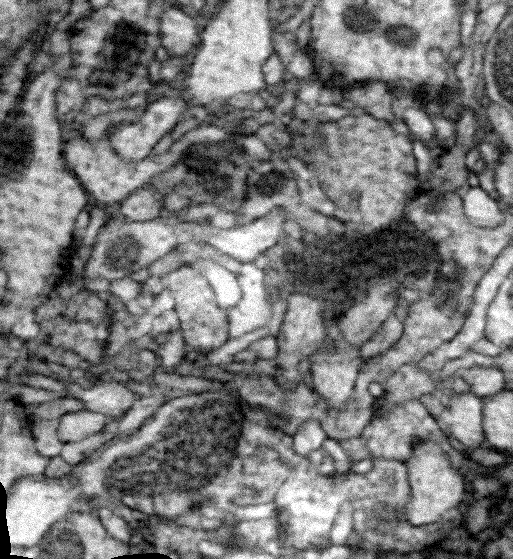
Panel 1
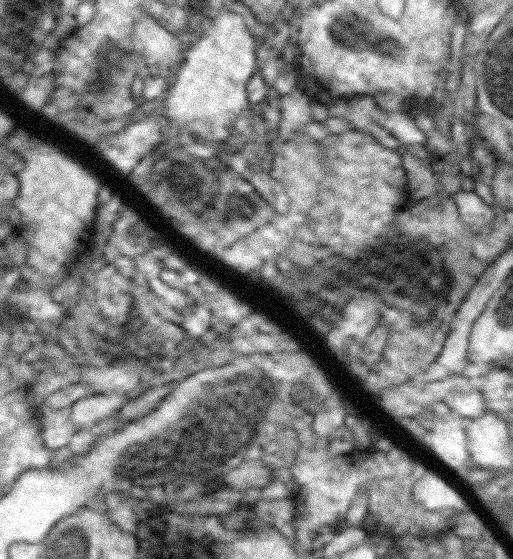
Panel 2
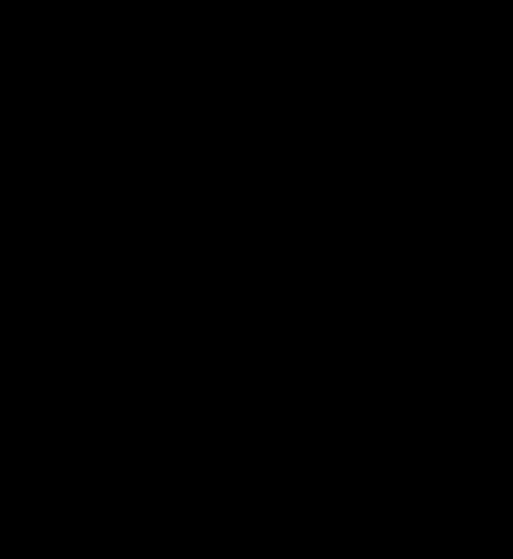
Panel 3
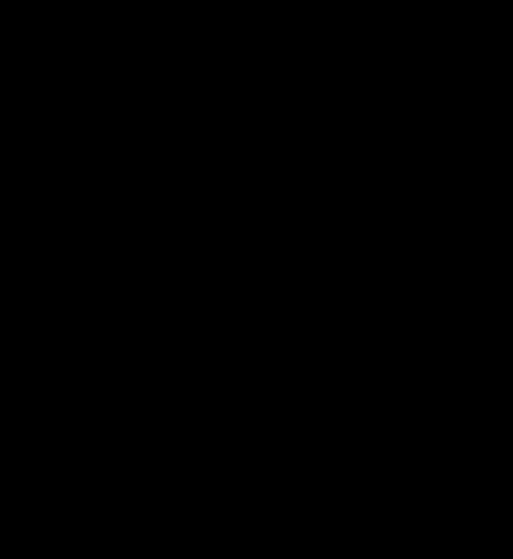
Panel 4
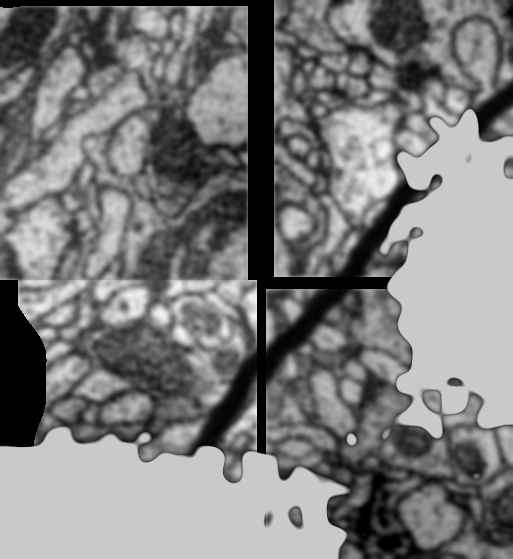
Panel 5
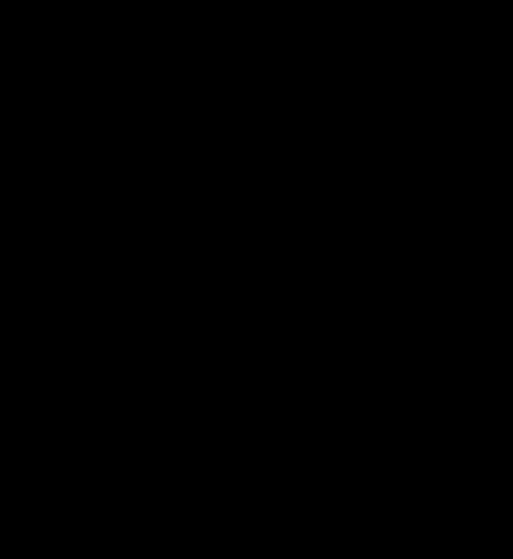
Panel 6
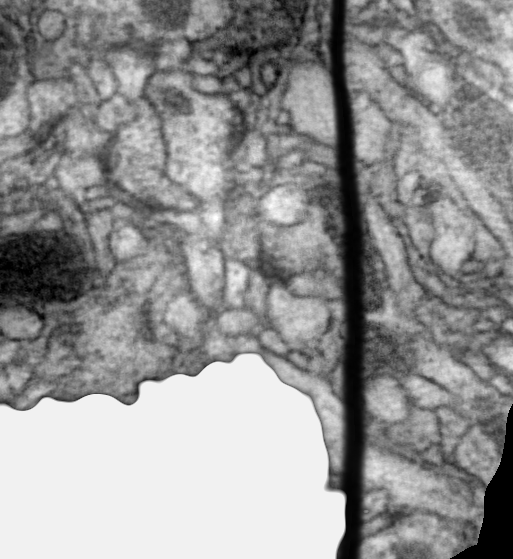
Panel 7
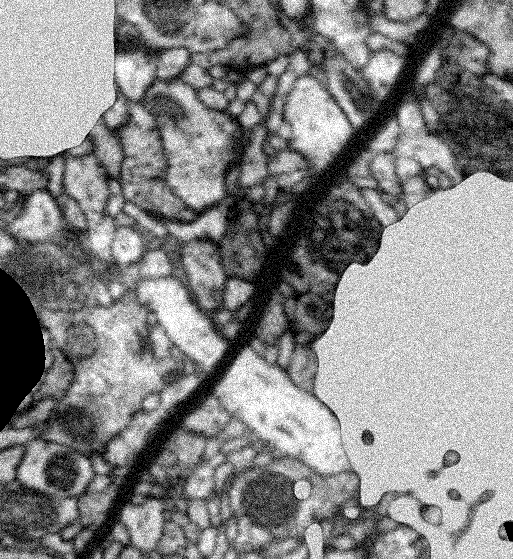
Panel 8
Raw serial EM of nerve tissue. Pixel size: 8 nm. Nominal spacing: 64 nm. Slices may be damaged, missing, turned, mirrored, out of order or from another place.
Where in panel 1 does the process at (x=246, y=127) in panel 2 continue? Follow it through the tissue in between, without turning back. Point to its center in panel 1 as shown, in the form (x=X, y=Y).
(x=241, y=102)

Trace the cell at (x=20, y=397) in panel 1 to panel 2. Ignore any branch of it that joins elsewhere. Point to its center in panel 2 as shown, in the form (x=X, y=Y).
(x=19, y=374)

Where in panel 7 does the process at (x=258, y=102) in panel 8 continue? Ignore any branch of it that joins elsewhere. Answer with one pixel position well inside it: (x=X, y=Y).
(x=257, y=86)

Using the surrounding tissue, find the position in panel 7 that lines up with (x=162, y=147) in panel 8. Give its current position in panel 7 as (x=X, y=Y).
(x=160, y=136)

